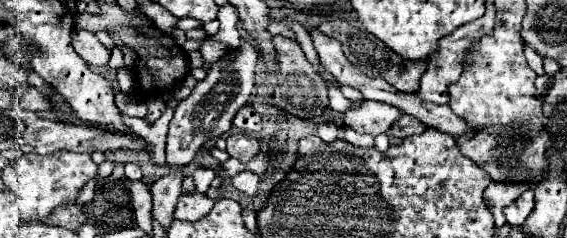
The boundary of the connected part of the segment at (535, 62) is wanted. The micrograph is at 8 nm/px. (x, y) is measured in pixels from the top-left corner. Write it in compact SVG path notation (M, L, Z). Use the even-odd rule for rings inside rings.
M527 46L527 48L525 48L525 56L527 56L529 66L535 70L535 74L537 74L537 76L541 76L541 74L543 74L543 62L541 62L541 58L535 54L535 50Z

